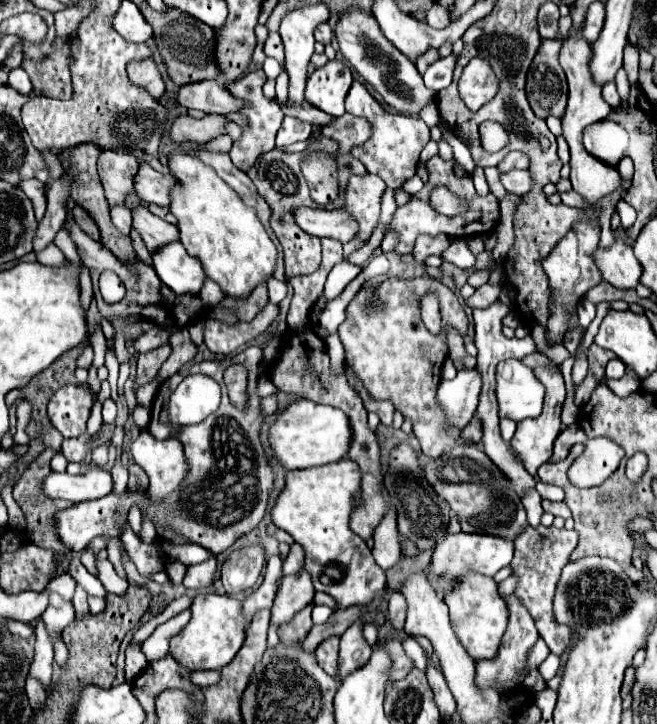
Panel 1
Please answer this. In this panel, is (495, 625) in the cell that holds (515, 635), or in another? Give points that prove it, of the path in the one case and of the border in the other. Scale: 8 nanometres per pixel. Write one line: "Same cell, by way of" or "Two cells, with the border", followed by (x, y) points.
Two cells, with the border (476, 662), (482, 660), (493, 660), (497, 658), (499, 647), (508, 625), (508, 607), (506, 604), (506, 600)

